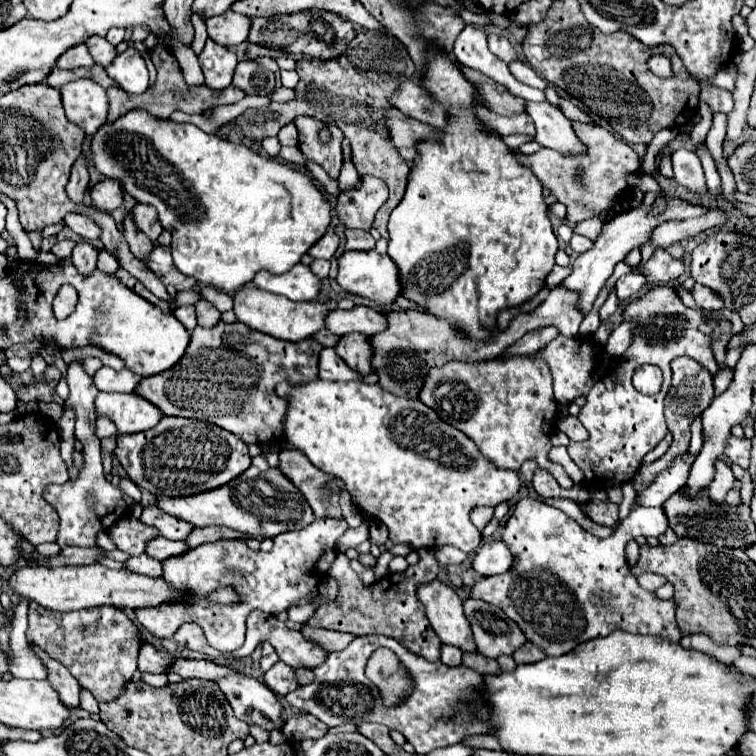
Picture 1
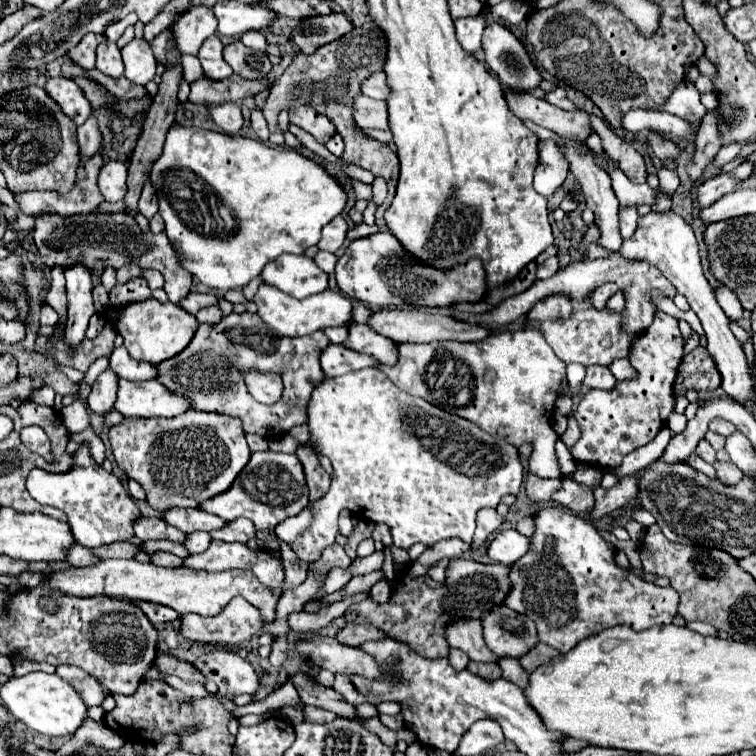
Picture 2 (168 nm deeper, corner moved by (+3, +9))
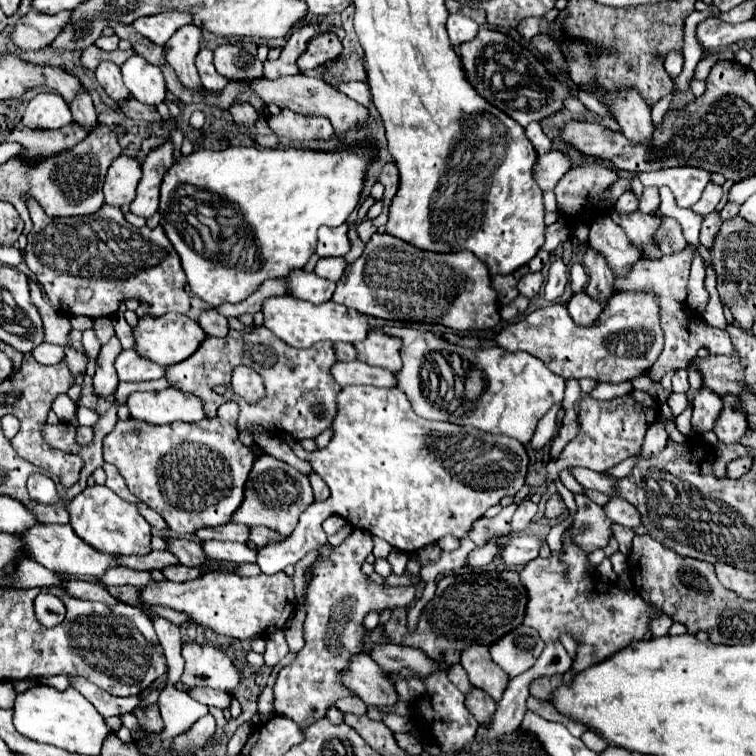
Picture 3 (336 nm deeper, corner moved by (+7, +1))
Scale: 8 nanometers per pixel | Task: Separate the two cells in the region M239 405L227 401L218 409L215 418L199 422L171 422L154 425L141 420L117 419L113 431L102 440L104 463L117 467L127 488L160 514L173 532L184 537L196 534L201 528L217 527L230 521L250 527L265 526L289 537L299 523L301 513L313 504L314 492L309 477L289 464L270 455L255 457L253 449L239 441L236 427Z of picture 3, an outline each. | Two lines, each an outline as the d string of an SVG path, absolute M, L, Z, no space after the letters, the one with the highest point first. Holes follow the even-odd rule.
M227 401L218 409L215 418L206 417L193 423L178 421L154 425L133 417L117 419L113 431L102 440L104 463L116 466L131 493L160 514L169 528L180 536L196 534L201 528L222 526L230 523L233 514L241 507L245 483L256 460L253 449L237 438L237 417L239 405L235 401Z
M270 455L257 457L247 483L241 507L231 517L231 521L250 527L265 526L289 537L299 523L301 513L313 504L314 492L309 477L289 464Z

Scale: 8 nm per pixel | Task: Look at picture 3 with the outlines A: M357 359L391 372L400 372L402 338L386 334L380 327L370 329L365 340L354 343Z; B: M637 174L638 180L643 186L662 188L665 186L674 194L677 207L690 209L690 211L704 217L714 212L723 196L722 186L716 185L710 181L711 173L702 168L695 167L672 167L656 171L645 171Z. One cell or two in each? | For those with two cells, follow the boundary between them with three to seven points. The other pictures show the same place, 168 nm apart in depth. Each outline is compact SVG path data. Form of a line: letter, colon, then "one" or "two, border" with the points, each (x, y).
A: one
B: two, border (709, 180), (702, 194), (690, 208)

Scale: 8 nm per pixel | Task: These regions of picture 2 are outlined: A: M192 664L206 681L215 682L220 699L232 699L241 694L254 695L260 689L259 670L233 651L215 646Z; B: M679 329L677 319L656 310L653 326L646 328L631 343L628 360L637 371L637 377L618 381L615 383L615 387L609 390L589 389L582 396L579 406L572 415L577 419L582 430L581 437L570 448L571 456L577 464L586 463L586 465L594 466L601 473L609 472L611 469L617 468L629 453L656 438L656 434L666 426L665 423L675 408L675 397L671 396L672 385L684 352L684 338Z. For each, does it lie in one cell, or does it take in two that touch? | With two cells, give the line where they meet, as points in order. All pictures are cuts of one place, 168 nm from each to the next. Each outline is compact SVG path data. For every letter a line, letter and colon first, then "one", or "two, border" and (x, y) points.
A: one
B: one

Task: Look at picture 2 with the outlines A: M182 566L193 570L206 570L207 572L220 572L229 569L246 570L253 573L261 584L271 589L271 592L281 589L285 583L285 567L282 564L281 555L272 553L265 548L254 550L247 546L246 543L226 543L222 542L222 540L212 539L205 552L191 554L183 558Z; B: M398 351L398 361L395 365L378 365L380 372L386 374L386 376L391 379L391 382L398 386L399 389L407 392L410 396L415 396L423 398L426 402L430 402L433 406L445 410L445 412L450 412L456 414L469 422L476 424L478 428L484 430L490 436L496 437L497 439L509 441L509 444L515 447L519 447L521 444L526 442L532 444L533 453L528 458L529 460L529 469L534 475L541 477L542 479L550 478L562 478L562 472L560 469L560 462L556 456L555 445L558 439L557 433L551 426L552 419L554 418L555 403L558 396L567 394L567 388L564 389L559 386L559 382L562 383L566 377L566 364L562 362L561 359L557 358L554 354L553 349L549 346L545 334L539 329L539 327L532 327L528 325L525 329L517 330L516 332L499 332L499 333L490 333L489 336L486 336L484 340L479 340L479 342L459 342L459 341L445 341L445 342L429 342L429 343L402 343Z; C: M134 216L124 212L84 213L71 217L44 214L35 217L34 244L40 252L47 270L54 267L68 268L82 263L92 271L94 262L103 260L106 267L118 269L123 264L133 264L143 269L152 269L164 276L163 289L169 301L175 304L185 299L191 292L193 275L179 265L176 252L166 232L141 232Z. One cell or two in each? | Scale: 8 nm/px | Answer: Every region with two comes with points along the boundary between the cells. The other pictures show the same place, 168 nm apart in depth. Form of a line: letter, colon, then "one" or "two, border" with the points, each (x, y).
A: one
B: one
C: one

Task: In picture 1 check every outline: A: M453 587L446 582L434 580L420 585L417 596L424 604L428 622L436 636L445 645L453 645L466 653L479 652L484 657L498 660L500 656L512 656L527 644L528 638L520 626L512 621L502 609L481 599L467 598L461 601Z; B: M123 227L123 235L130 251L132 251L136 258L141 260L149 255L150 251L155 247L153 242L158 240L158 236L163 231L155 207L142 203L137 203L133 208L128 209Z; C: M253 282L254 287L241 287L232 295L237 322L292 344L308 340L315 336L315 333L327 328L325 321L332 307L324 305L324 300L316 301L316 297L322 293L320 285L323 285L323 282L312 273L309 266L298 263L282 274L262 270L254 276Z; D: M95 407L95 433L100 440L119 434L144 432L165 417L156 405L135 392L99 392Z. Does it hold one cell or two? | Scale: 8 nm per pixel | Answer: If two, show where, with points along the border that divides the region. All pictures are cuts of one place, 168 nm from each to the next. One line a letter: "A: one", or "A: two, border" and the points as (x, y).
A: two, border (463, 602), (463, 613), (469, 622), (477, 651)
B: two, border (130, 209), (135, 224), (153, 241)
C: two, border (255, 287), (282, 294), (290, 300), (315, 300)
D: two, border (97, 416), (107, 416), (114, 424), (117, 434)

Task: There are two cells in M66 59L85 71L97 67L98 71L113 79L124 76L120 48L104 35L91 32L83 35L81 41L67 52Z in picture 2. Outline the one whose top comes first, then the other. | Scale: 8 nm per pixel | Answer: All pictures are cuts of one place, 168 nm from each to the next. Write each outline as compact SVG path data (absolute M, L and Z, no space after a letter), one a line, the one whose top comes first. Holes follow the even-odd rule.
M91 32L83 35L81 41L67 52L66 59L85 71L93 69L93 67L96 67L97 45L104 39L106 39L106 36Z
M104 39L96 48L96 67L104 75L118 79L124 76L124 64L120 48L115 42Z

